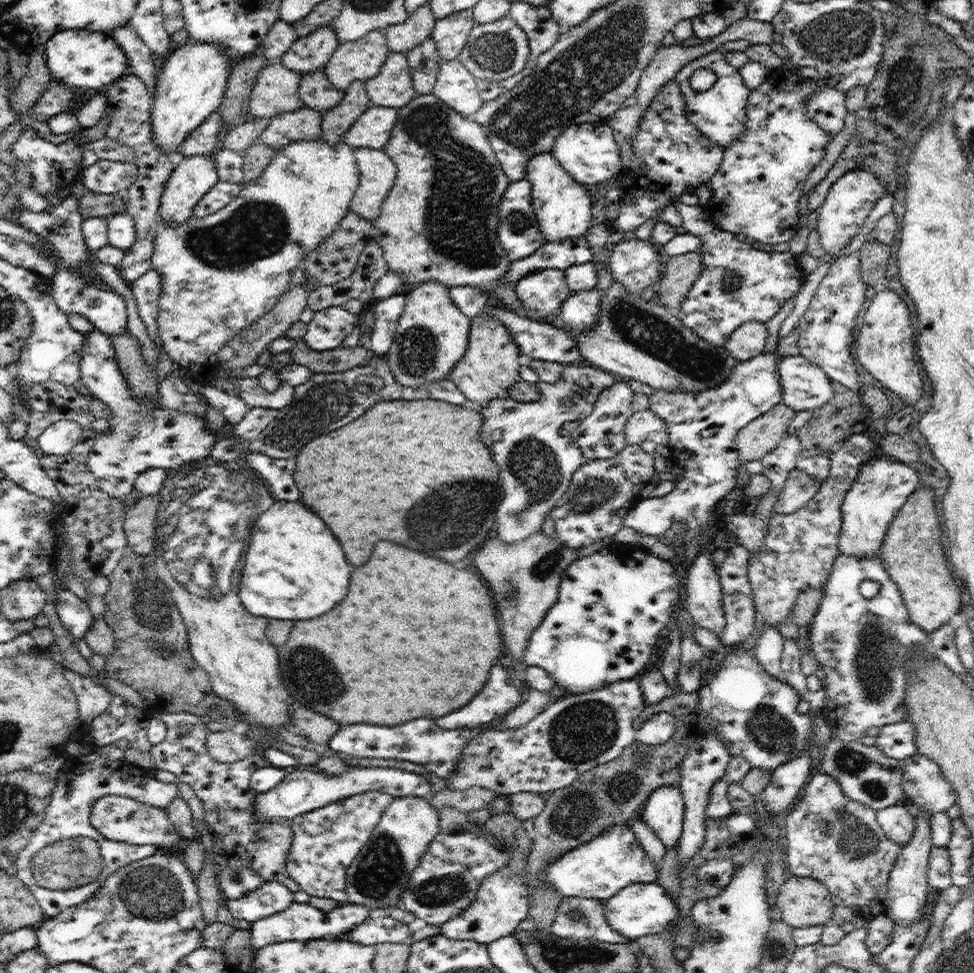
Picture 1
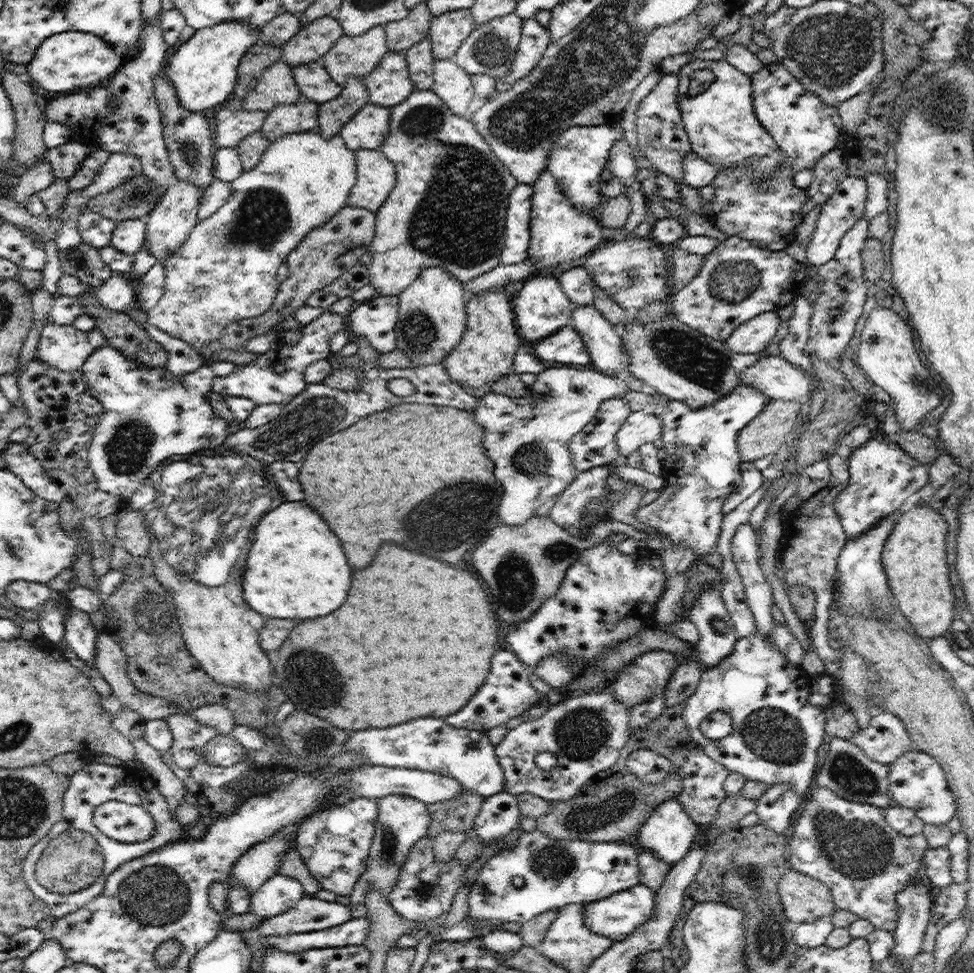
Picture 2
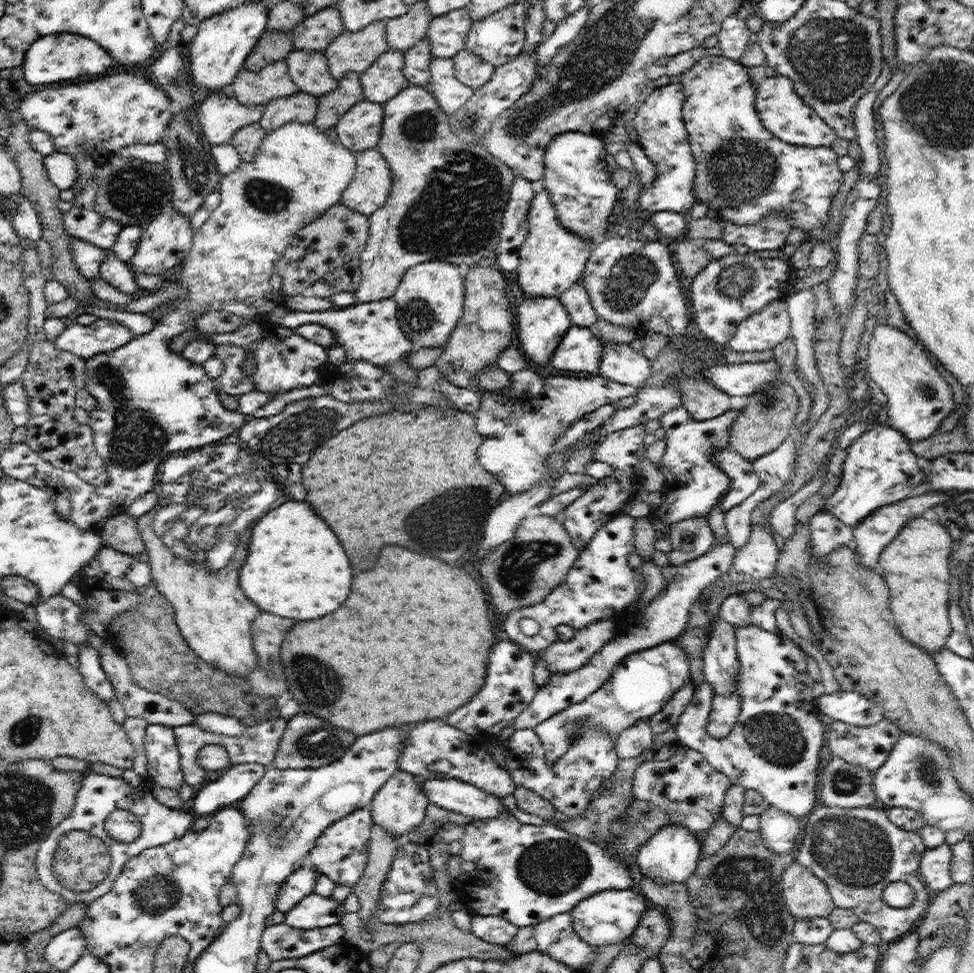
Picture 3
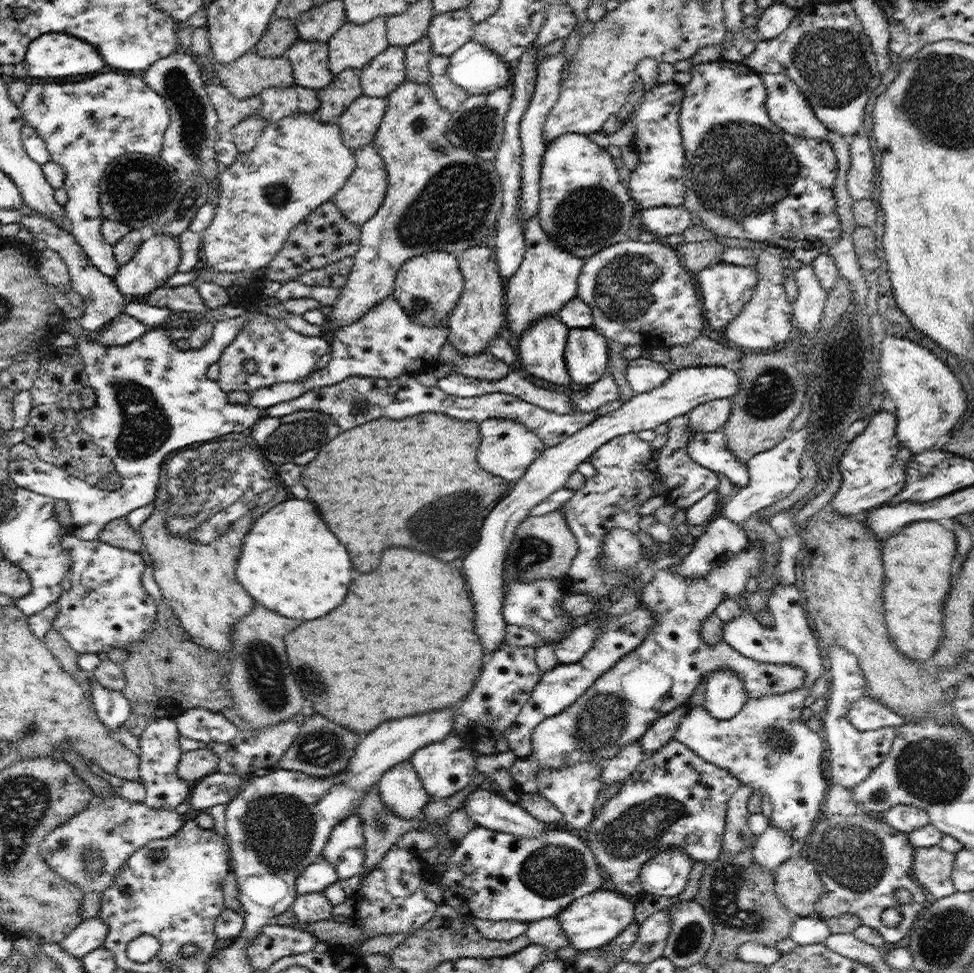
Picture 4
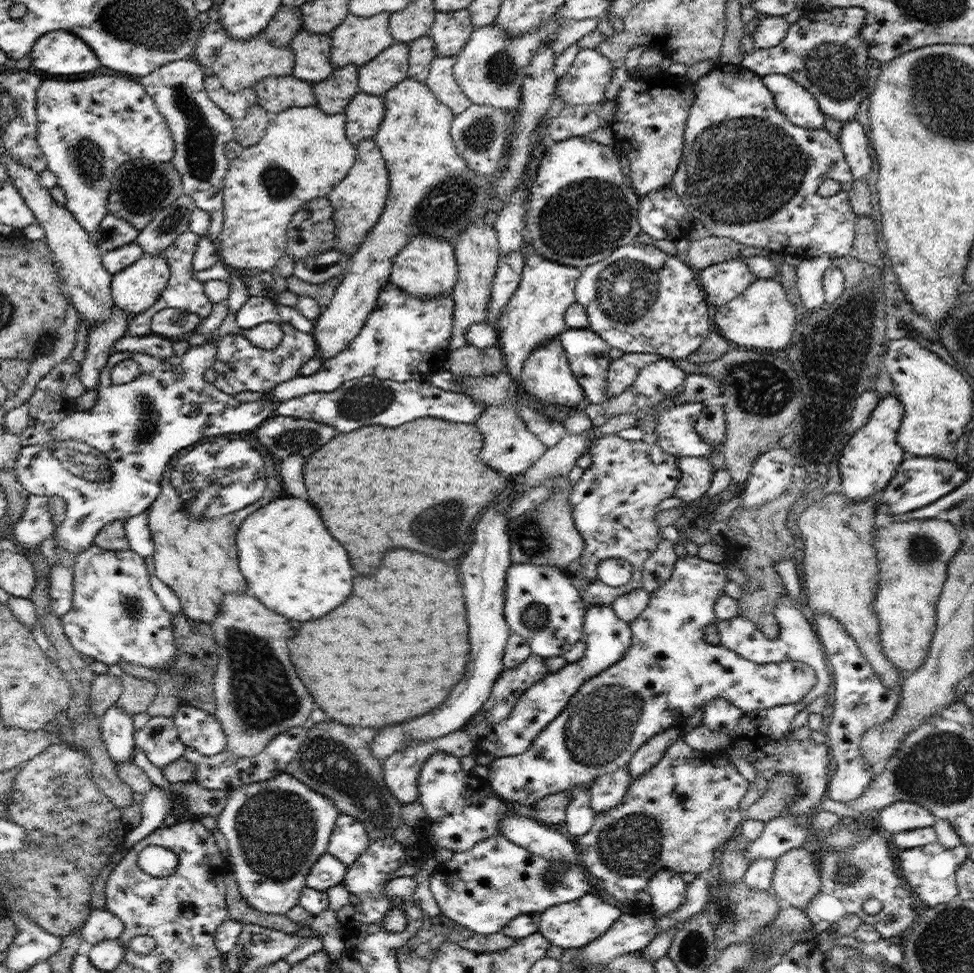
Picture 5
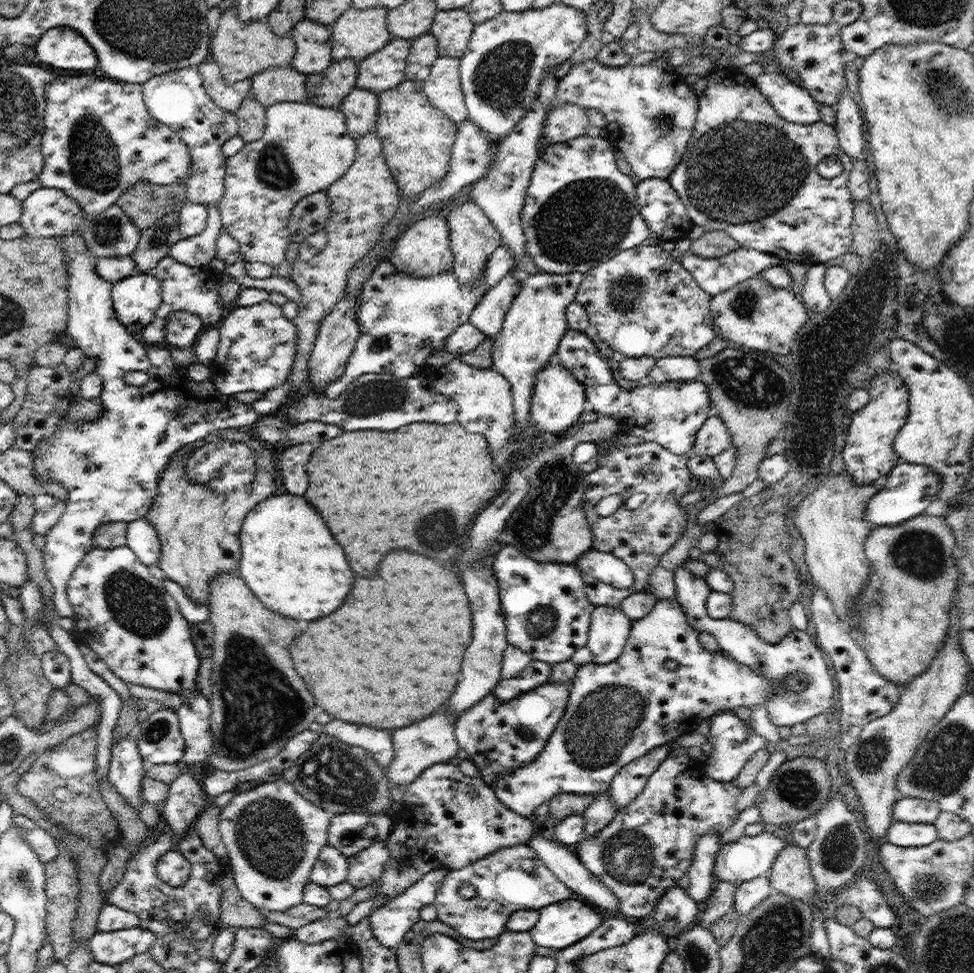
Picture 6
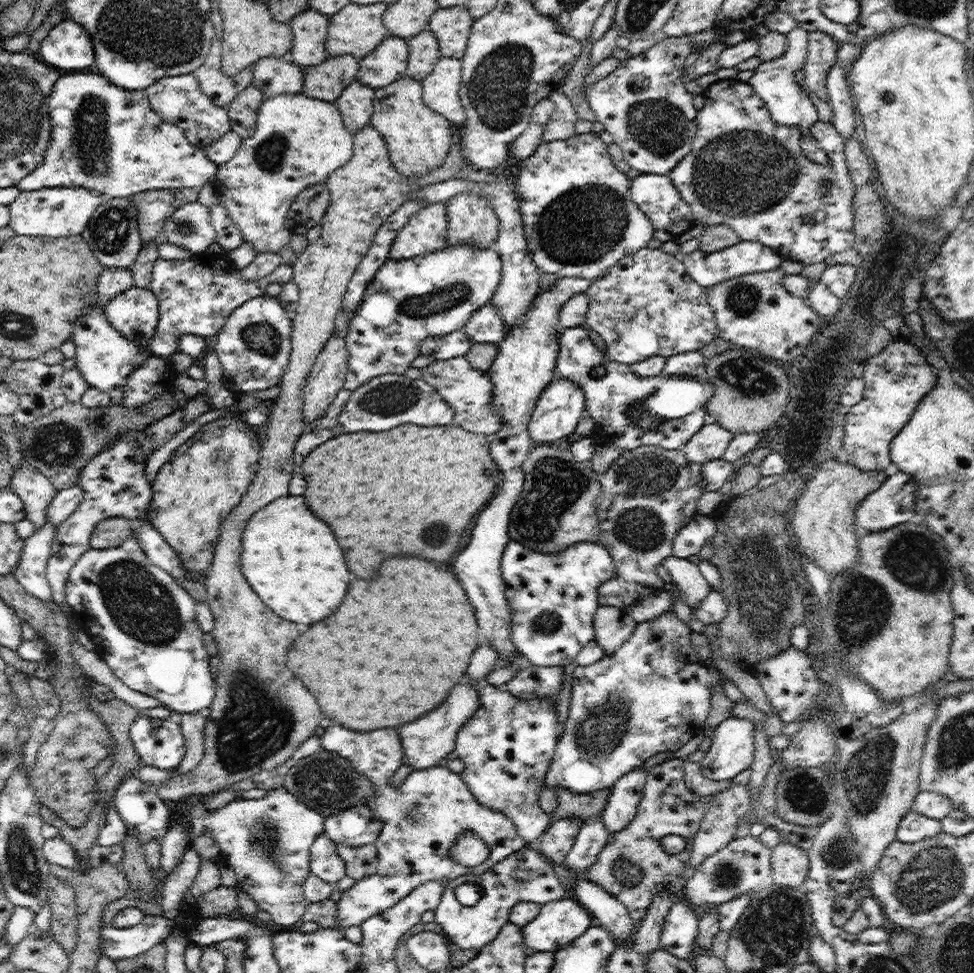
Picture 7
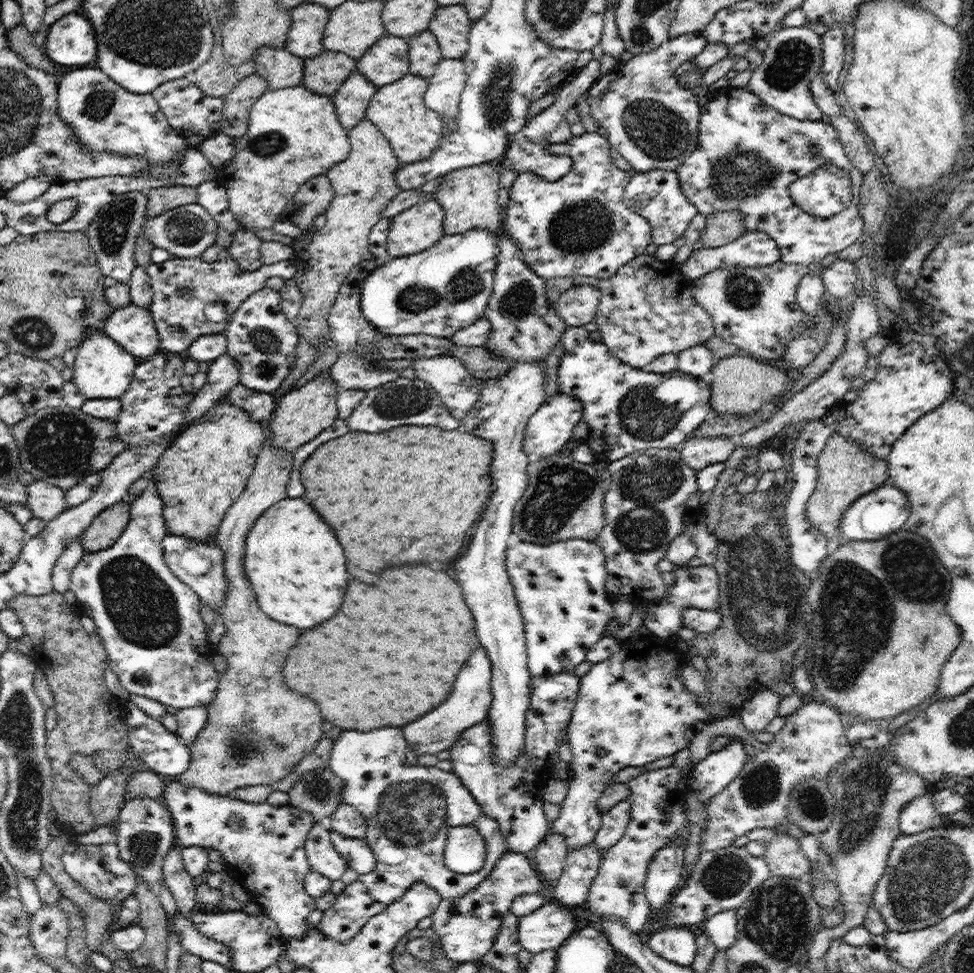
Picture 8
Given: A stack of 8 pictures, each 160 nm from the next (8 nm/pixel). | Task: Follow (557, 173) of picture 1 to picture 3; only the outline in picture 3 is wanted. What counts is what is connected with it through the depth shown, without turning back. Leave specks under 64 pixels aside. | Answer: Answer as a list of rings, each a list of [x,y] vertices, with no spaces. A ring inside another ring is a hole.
[[[542,188],[531,200],[528,222],[529,233],[519,251],[518,285],[526,297],[559,297],[580,282],[596,243],[574,234],[560,224],[547,188]]]

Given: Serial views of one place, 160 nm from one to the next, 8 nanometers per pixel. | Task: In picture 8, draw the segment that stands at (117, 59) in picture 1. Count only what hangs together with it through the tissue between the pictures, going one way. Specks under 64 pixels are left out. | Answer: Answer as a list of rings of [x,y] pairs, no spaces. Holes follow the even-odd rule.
[[[78,13],[61,16],[49,26],[45,53],[56,64],[84,66],[95,64],[98,46],[92,23]]]

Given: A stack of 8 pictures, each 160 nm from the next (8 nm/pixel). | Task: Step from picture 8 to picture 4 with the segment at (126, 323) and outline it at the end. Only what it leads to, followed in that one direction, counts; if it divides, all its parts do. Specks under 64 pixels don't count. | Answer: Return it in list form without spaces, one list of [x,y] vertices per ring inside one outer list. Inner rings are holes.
[[[154,233],[150,239],[140,244],[140,249],[132,260],[120,267],[118,274],[113,278],[116,289],[125,296],[140,300],[141,296],[163,287],[170,277],[178,273],[180,254],[182,254],[182,249],[180,249],[179,236]]]

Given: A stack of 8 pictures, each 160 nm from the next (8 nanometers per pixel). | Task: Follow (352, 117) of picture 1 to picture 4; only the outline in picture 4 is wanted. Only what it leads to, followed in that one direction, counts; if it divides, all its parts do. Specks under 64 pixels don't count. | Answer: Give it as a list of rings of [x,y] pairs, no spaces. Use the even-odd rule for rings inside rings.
[[[346,69],[335,75],[332,82],[317,90],[320,106],[317,117],[320,121],[330,123],[338,117],[363,94],[356,69]]]

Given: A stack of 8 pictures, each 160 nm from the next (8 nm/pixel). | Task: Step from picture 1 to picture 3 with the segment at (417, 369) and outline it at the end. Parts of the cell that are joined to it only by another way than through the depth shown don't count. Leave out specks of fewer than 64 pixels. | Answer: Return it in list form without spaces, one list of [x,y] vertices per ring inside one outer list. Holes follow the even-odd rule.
[[[420,262],[406,270],[392,298],[397,302],[396,320],[414,349],[445,346],[465,308],[464,282],[464,274],[448,262]]]

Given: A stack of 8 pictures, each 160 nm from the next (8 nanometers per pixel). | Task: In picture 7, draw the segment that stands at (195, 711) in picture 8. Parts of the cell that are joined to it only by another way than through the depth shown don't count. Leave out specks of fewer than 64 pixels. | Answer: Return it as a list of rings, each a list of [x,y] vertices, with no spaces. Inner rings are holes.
[[[206,711],[184,713],[178,717],[184,736],[185,756],[176,768],[177,775],[192,773],[203,760],[206,717]]]

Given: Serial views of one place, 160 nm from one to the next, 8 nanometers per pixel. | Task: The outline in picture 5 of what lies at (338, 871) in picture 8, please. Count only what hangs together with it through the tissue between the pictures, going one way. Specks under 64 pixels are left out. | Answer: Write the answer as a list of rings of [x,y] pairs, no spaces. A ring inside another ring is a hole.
[[[324,853],[311,867],[306,877],[306,887],[325,891],[327,888],[340,885],[347,872],[347,867],[333,854]]]

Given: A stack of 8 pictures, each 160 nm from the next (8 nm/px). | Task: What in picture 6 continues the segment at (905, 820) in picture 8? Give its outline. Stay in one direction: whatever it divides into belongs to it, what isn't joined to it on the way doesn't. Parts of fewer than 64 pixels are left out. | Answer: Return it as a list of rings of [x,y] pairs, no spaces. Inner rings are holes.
[[[894,821],[887,830],[887,842],[896,846],[928,846],[938,840],[937,828],[933,824]]]

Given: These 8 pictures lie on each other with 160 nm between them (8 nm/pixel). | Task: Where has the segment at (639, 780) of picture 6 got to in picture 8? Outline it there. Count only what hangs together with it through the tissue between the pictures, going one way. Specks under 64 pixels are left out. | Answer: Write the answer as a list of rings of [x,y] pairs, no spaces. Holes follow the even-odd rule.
[[[630,798],[617,803],[608,812],[603,812],[601,827],[596,833],[593,844],[603,855],[609,848],[612,848],[626,832],[631,821]]]

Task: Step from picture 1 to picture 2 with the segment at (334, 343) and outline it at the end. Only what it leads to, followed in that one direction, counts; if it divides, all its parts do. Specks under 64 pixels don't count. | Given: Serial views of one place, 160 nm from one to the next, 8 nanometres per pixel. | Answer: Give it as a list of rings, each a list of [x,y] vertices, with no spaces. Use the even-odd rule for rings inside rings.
[[[323,310],[316,321],[302,327],[297,341],[293,345],[278,342],[278,349],[259,354],[256,361],[247,365],[238,365],[236,370],[228,376],[220,376],[212,382],[212,391],[218,392],[222,397],[244,397],[252,399],[257,405],[290,402],[297,394],[306,390],[304,371],[312,362],[329,357],[332,353],[329,338],[345,327],[347,316],[332,314]]]

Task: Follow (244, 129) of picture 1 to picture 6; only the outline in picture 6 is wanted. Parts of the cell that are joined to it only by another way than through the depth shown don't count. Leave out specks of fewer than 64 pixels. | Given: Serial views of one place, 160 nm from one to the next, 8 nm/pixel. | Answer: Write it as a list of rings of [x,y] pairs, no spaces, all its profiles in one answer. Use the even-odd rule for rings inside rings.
[[[212,58],[200,63],[198,69],[208,96],[224,110],[235,112],[241,107],[241,102],[251,95],[251,79],[243,78],[230,86],[224,84],[221,68]]]

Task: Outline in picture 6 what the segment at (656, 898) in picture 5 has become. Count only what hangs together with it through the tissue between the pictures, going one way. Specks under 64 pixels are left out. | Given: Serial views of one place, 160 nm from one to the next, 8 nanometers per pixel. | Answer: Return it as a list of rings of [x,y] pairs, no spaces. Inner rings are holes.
[[[676,884],[662,895],[655,906],[656,928],[672,941],[697,924],[701,909],[702,904],[698,904],[687,893],[687,889]]]

